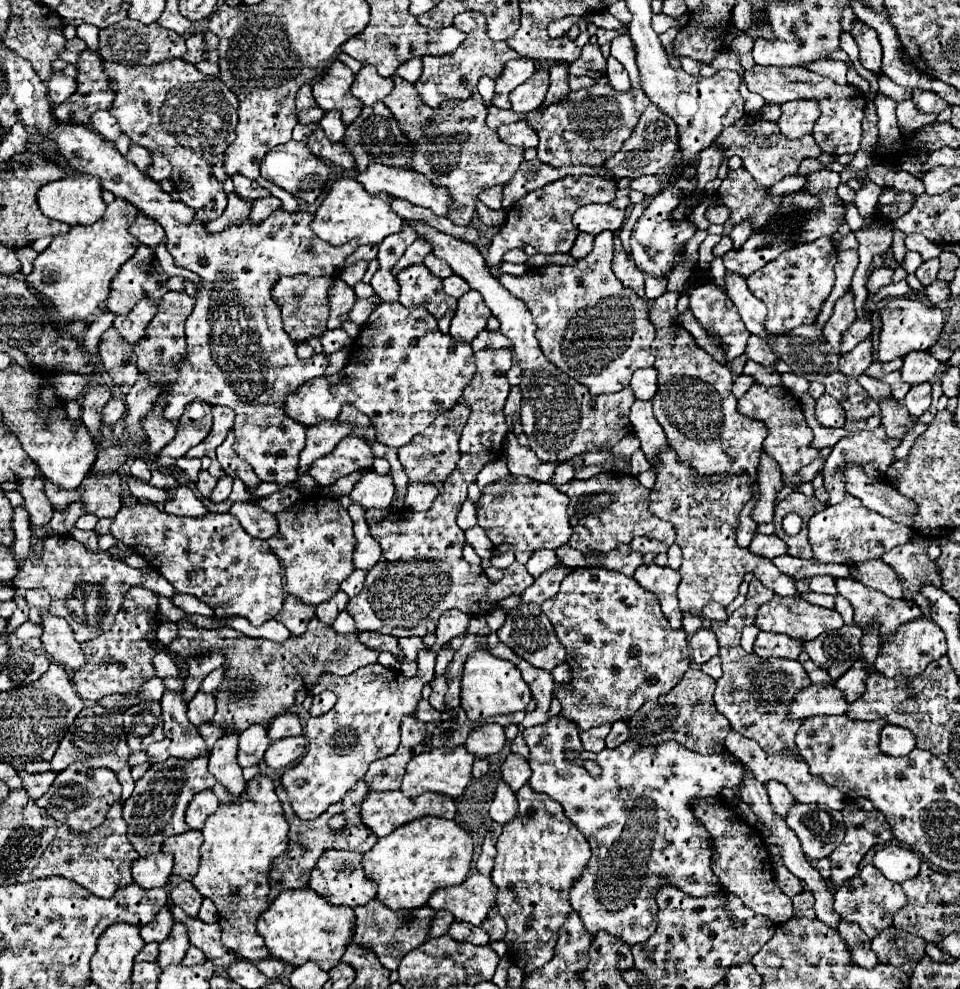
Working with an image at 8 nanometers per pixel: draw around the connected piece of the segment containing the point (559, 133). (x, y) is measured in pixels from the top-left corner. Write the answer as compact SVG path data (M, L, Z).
M602 75L596 79L596 83L590 89L584 91L574 91L568 95L566 101L550 105L542 111L532 111L528 115L518 115L514 111L500 111L498 107L490 105L488 107L488 117L486 117L486 125L490 125L490 129L498 129L502 123L512 123L518 117L528 117L528 123L532 125L532 129L538 133L540 143L538 143L538 159L542 163L548 163L552 167L564 167L564 165L602 165L612 153L620 151L622 143L630 137L632 129L638 123L638 117L644 113L644 109L650 105L648 95L644 95L644 91L638 89L630 89L630 91L616 91L608 85L608 79Z

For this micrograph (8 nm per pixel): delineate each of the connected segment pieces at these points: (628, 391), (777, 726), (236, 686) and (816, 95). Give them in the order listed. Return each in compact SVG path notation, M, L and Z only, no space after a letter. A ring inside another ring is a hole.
M406 221L416 227L420 239L426 239L432 245L432 253L438 259L444 259L456 275L460 275L468 285L482 293L486 305L492 315L500 321L500 333L512 341L512 349L516 353L516 363L522 369L522 413L520 423L530 439L530 449L538 455L540 461L564 461L572 455L586 451L602 451L604 447L614 447L620 439L632 433L632 425L628 423L628 411L636 397L632 395L632 387L624 387L618 393L600 395L596 399L590 397L588 389L576 383L572 377L564 375L556 365L552 365L536 343L536 325L528 307L516 299L508 289L504 289L496 277L492 277L486 269L486 261L482 253L466 241L454 239L452 235L440 233L434 227L428 227L424 221Z
M752 579L744 605L738 607L726 623L712 623L712 631L716 633L720 645L718 657L722 659L724 669L724 675L716 681L714 703L716 709L724 717L728 717L734 731L742 733L748 739L754 739L764 751L796 751L794 739L800 721L788 719L788 707L796 697L796 691L812 685L808 673L804 671L800 661L760 659L758 655L750 655L740 647L740 631L756 621L756 611L772 597L772 591L768 591L758 579Z
M316 617L310 619L308 631L304 635L290 635L284 643L272 643L266 639L252 639L240 633L230 633L232 629L204 631L194 625L178 623L178 637L170 645L182 657L202 657L206 653L220 651L224 655L224 679L214 691L216 715L212 723L224 727L226 731L244 731L250 725L268 727L270 721L292 709L296 695L304 689L310 691L312 685L324 673L350 675L360 667L378 661L378 651L364 647L358 635L340 635L330 625L320 623Z
M754 65L744 73L744 81L750 91L762 95L766 103L784 103L794 99L814 99L820 105L820 117L814 125L814 139L824 153L842 155L856 153L862 141L862 119L866 99L861 91L852 85L838 85L828 77L816 75L806 67L762 67Z

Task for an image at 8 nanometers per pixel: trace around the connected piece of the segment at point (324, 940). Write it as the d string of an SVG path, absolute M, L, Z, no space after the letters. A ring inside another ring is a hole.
M308 885L300 891L282 891L258 919L258 933L264 937L270 955L284 963L298 967L314 961L324 971L330 971L342 961L342 955L352 941L352 907L336 907L322 895L316 895Z

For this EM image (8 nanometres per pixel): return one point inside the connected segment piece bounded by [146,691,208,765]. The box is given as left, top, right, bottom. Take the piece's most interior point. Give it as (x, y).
(182, 740)

